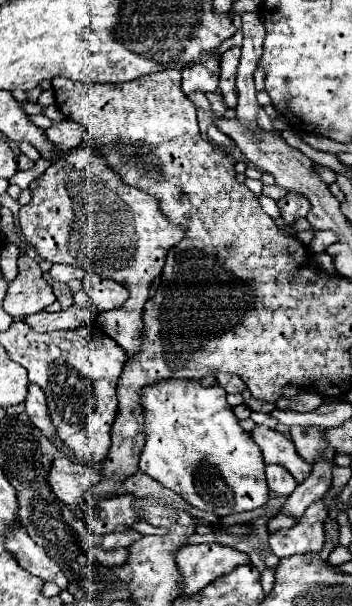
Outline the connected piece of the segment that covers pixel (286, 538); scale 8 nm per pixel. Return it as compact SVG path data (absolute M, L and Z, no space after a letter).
M319 499L311 505L301 521L291 529L281 529L269 535L271 551L277 557L289 557L295 553L319 553L325 543L325 521L329 511L325 509L325 501Z

